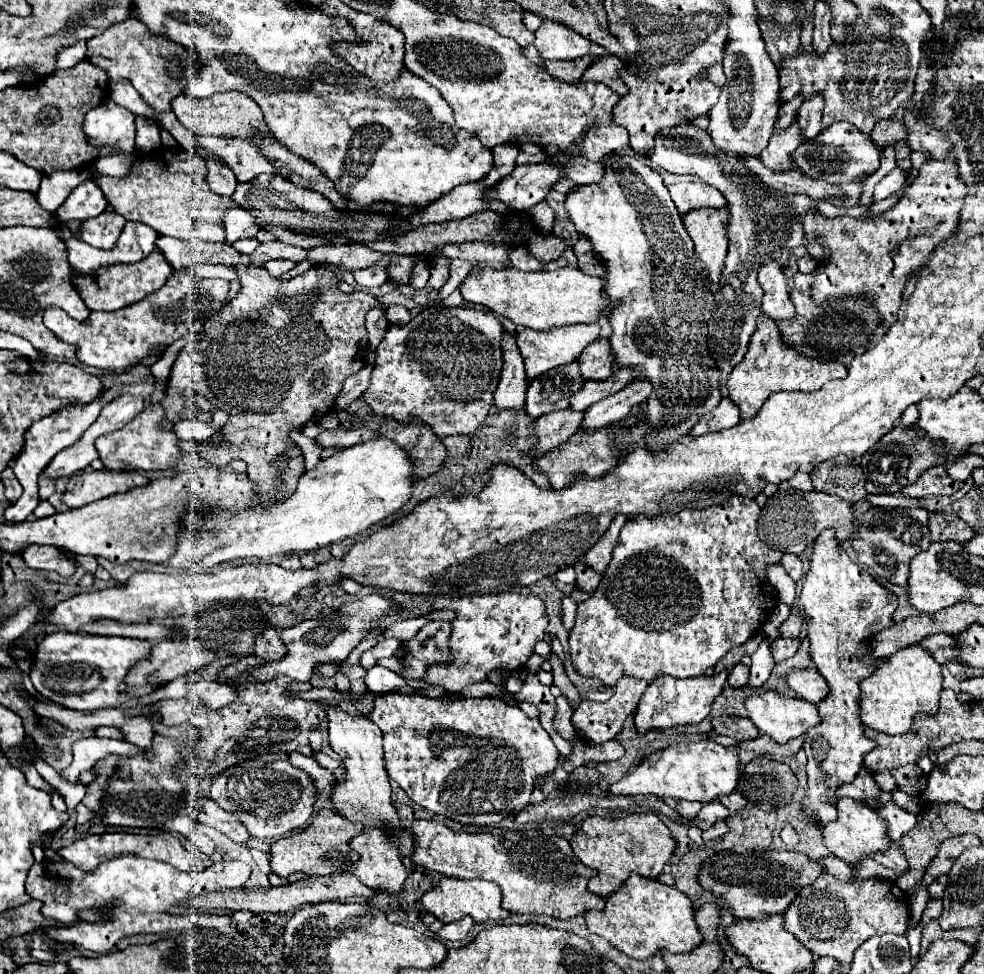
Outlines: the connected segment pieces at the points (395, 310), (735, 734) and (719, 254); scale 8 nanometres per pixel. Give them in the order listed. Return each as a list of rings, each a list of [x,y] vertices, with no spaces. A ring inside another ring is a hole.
[[[393,305],[393,307],[387,307],[385,309],[385,317],[389,321],[389,325],[405,325],[409,323],[409,311],[405,307],[399,307],[399,305]]]
[[[721,715],[713,719],[713,731],[717,735],[725,735],[737,743],[747,741],[747,739],[757,739],[759,729],[743,717],[731,717],[731,715]]]
[[[691,209],[683,215],[683,223],[687,233],[691,235],[694,243],[694,251],[697,258],[708,271],[711,281],[719,281],[724,267],[725,255],[727,255],[727,209]]]

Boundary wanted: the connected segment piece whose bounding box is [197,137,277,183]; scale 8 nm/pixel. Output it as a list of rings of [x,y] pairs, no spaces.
[[[197,137],[199,139],[199,143],[205,147],[205,149],[209,149],[213,155],[217,155],[219,159],[223,159],[231,169],[233,169],[233,173],[237,175],[237,181],[241,181],[241,183],[247,183],[247,181],[251,181],[251,179],[255,179],[259,173],[275,173],[277,169],[259,153],[259,149],[253,145],[253,143],[249,143],[249,141],[245,141],[245,139],[227,139],[227,137]]]

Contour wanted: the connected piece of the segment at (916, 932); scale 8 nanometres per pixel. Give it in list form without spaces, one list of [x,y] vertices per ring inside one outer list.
[[[917,923],[917,925],[909,925],[907,927],[907,941],[909,941],[909,947],[911,947],[911,957],[917,957],[919,955],[919,949],[921,949],[921,931],[923,931],[923,925]]]

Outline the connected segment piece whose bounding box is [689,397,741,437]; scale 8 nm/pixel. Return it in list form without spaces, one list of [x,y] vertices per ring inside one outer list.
[[[723,397],[721,403],[709,411],[693,429],[691,429],[691,437],[701,437],[705,433],[717,433],[721,429],[729,429],[733,425],[737,425],[741,421],[739,417],[739,409],[737,405],[733,405],[733,401],[729,397]]]

